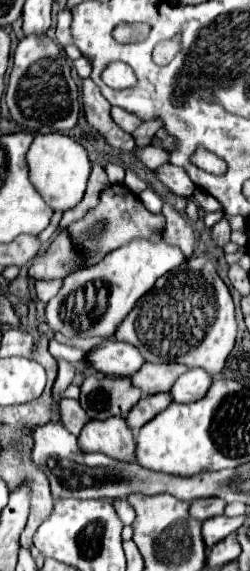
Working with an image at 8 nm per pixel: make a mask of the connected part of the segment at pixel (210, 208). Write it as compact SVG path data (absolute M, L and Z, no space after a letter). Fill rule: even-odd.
M199 188L194 190L192 200L194 202L196 200L196 204L200 206L204 212L216 212L216 210L222 210L222 204L220 204L220 202Z

